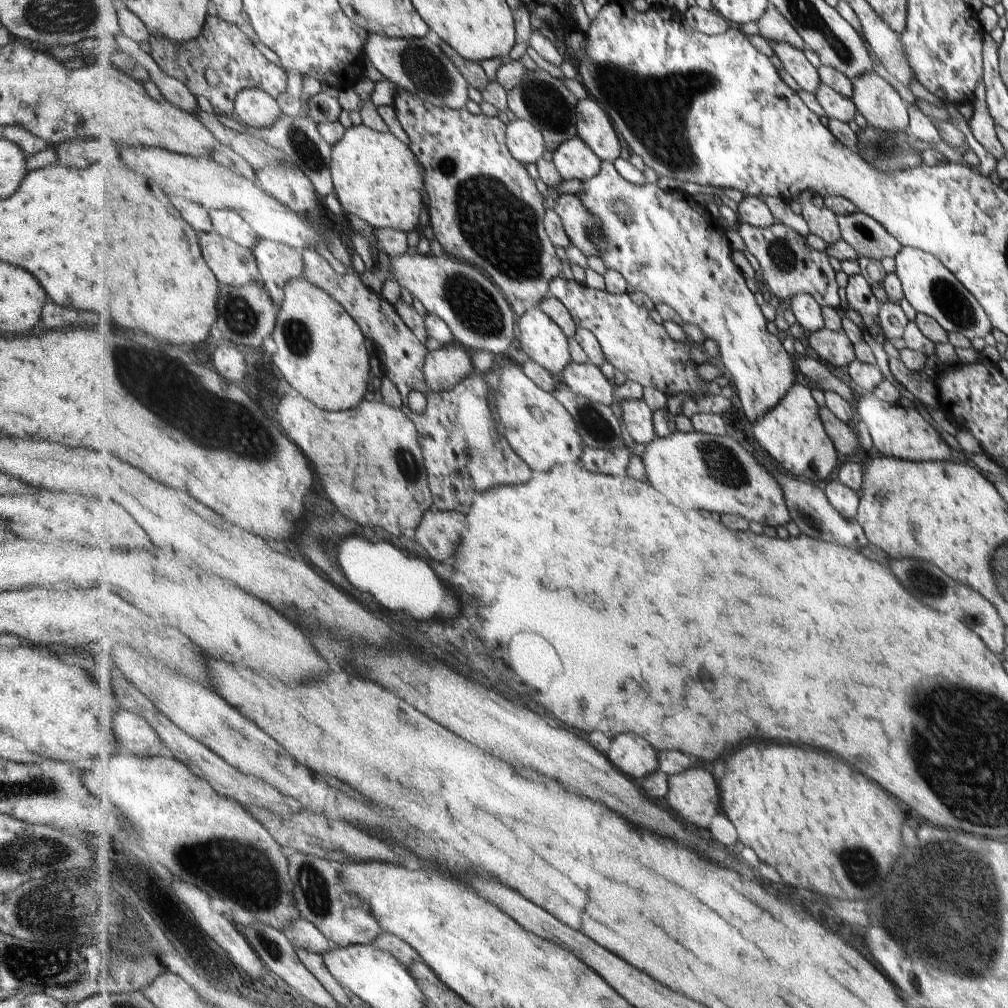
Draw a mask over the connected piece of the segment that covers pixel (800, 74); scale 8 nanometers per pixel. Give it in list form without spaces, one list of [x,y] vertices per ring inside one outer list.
[[[770,40],[769,45],[798,86],[815,95],[822,84],[822,78],[805,51],[780,40]]]

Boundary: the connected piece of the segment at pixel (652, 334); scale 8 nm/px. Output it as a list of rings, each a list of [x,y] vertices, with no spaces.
[[[563,276],[557,277],[551,281],[550,296],[560,298],[563,304],[571,311],[575,322],[579,327],[585,327],[591,330],[599,339],[604,350],[607,361],[614,368],[623,372],[627,380],[635,381],[644,386],[644,388],[656,388],[665,394],[683,396],[688,394],[693,400],[697,397],[707,395],[707,381],[699,376],[699,363],[693,360],[691,354],[691,342],[689,338],[680,342],[673,340],[669,332],[665,330],[663,324],[657,324],[651,316],[649,310],[637,306],[629,294],[613,294],[611,291],[591,288],[588,284],[579,284],[576,281],[567,281]]]

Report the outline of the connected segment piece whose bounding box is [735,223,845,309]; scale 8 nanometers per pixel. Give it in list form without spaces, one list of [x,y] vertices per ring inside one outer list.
[[[741,223],[735,228],[743,238],[747,249],[756,257],[763,272],[763,282],[771,295],[777,296],[782,302],[789,303],[794,296],[803,293],[813,295],[813,298],[824,306],[842,308],[845,304],[840,296],[840,289],[837,288],[837,278],[835,278],[835,268],[831,266],[831,260],[826,251],[819,251],[812,248],[807,243],[807,238],[795,232],[793,228],[785,224],[773,224],[768,227],[756,227],[749,223]]]

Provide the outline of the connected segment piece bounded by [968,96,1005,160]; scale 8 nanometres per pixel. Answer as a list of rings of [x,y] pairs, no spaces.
[[[977,96],[971,102],[975,108],[974,114],[968,120],[968,127],[972,137],[996,160],[1003,158],[1005,151],[995,137],[994,122],[986,109],[982,96]]]

